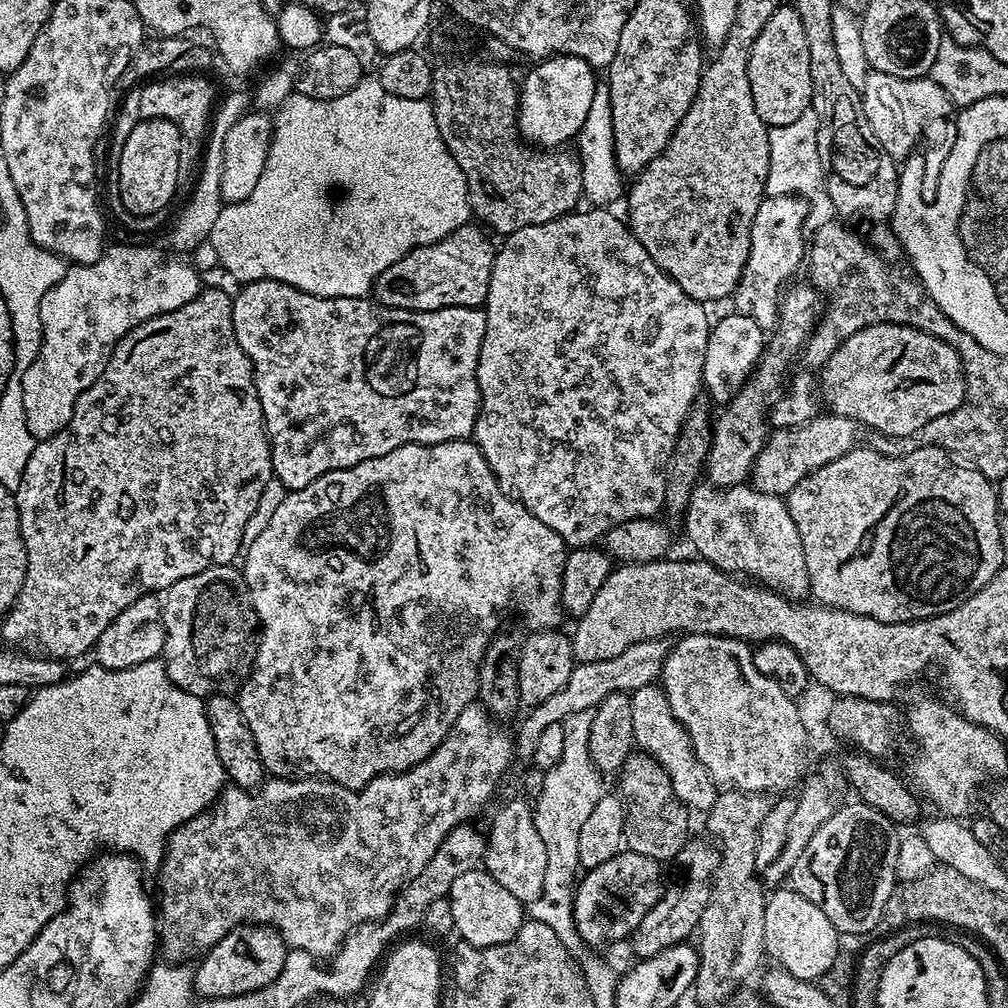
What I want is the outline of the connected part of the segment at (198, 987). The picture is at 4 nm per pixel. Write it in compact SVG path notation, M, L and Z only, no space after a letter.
M237 924L201 955L204 957L201 958L200 965L195 965L194 968L195 991L201 997L211 998L258 990L282 974L289 950L276 928L268 924Z

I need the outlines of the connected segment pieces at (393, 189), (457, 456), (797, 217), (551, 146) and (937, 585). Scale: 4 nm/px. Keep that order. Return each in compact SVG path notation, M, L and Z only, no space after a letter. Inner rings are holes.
M280 74L272 84L260 85L256 94L254 92L252 96L253 105L259 111L273 111L272 108L283 101L284 105L274 112L272 141L266 158L266 166L262 170L262 178L258 178L258 186L254 186L250 198L240 200L236 204L225 203L212 227L210 245L212 244L213 250L216 251L221 266L234 279L240 280L239 282L277 280L315 296L367 297L371 293L372 283L376 281L378 274L382 274L382 270L386 270L386 266L398 262L398 258L405 256L412 248L419 248L421 244L433 244L446 238L454 230L458 230L473 219L472 207L466 190L466 178L462 174L462 170L458 170L458 162L454 162L450 150L446 150L446 142L442 142L442 138L438 134L438 126L434 122L432 106L428 100L398 98L394 94L382 90L379 79L376 78L362 78L358 82L358 86L346 90L346 94L329 100L319 100L303 96L301 92L292 92L293 86L291 75Z
M471 439L451 440L441 444L398 446L394 450L390 450L390 454L382 454L378 458L363 460L352 468L327 472L322 474L322 478L310 482L310 486L289 491L281 506L278 510L275 510L266 530L263 530L262 534L255 539L254 544L250 546L242 571L242 578L248 587L252 605L260 619L260 627L256 645L256 661L252 664L252 673L238 689L238 699L242 714L246 718L246 726L250 726L250 734L254 734L254 742L258 742L258 754L262 758L265 769L276 778L318 776L325 780L333 780L336 784L341 784L347 788L358 789L366 787L370 781L384 775L385 772L405 772L418 762L422 762L443 742L446 734L454 726L458 714L462 714L462 710L466 710L466 706L470 706L477 699L480 663L483 660L483 655L486 654L488 644L505 623L506 617L504 615L507 612L521 612L524 615L523 623L532 630L556 630L561 627L560 623L566 620L564 604L560 601L562 598L562 574L564 573L565 555L564 539L558 534L554 534L554 530L550 530L550 526L546 526L546 522L538 522L538 518L534 518L534 514L530 514L530 510L526 510L518 501L507 496L502 490L502 486L498 486L482 450Z
M795 194L767 195L758 206L751 223L750 254L746 266L739 276L739 284L732 295L735 311L754 318L754 322L765 332L776 327L779 315L779 298L796 269L801 269L806 256L806 217L808 203Z
M554 56L541 59L522 76L520 107L516 114L519 135L527 143L549 150L559 149L568 139L579 137L582 122L590 114L590 102L598 87L597 73L582 58Z
M871 446L854 447L846 454L842 454L840 458L834 458L832 462L826 462L826 466L822 466L811 472L809 476L802 478L794 486L794 490L788 492L786 503L790 510L790 518L794 518L794 526L798 526L798 538L802 538L802 550L806 554L808 590L811 599L830 608L840 608L843 612L853 612L859 616L874 618L883 624L910 624L913 620L925 620L931 616L941 616L944 612L954 610L958 606L962 606L962 602L966 602L966 598L970 598L975 592L982 590L982 586L986 586L986 582L990 582L990 578L994 578L994 574L999 572L1006 564L1006 555L1003 552L1002 528L1000 528L1002 513L998 503L998 492L993 481L987 480L977 468L963 462L957 462L941 448L926 447L914 450L905 456L884 456L882 453L876 452ZM866 492L892 492L894 498L886 506L886 510L882 510L882 514L862 532L862 536L860 536L858 544L854 546L854 550L844 560L840 560L836 564L838 550L850 550L850 548L844 548L842 540L838 540L838 534L842 534L840 530L842 530L844 508L846 510L850 508L850 512L852 512L856 502L866 502Z

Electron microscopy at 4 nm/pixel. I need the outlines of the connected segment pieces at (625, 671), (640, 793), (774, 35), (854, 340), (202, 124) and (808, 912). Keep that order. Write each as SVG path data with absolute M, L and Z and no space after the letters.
M664 638L634 642L634 646L626 646L622 654L614 658L602 658L598 662L577 663L572 669L570 678L566 678L566 686L546 698L546 702L531 705L527 709L520 729L514 732L514 756L517 761L531 761L534 750L538 747L538 738L546 726L563 724L574 714L582 714L582 710L594 710L602 702L602 698L610 698L615 692L632 693L642 686L650 686L660 679L660 671L668 657L669 641Z
M633 751L618 773L618 795L624 804L624 844L627 851L637 852L657 862L670 862L690 838L688 815L690 809L683 804L670 782L670 774L647 752Z
M791 6L774 10L766 26L762 26L758 38L754 38L748 52L748 77L754 110L758 110L758 118L762 118L764 124L786 126L811 105L810 49L806 42L806 30L802 30L802 18L798 18Z
M871 324L846 338L834 354L818 372L818 392L822 404L828 412L837 412L855 420L857 425L873 428L884 438L909 436L926 422L942 418L954 410L964 400L964 367L960 365L958 354L946 342L934 338L917 328L905 324Z
M187 74L169 75L168 80L152 78L139 89L140 119L162 118L178 126L183 140L180 146L180 159L185 165L192 163L195 165L201 159L202 149L206 144L206 133L209 131L210 121L214 115L214 105L218 100L215 86L206 77L208 76L204 74Z
M790 886L780 888L771 893L766 902L766 934L764 935L764 951L772 956L779 967L785 968L794 978L802 978L813 982L819 981L826 970L834 963L840 952L839 936L835 926L802 894L795 892Z

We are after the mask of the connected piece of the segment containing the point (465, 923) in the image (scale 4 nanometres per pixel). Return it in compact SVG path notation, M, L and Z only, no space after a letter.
M475 870L470 874L461 874L454 881L454 886L450 886L446 899L450 902L450 910L454 914L452 927L455 935L460 935L459 939L463 943L473 944L479 948L510 942L510 938L514 938L514 934L518 934L518 930L524 925L526 919L525 905L521 904L518 898L514 898L514 894L506 890L505 887L500 886L486 870Z

